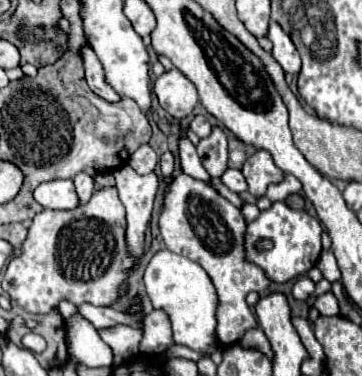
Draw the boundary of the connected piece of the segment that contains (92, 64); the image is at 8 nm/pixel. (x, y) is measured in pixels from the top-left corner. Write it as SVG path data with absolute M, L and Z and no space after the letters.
M85 46L85 48L83 48L83 60L85 60L85 80L87 80L89 88L91 88L97 96L101 96L101 98L105 98L105 100L109 100L109 102L117 102L117 100L119 100L119 94L107 84L103 66L101 66L101 62L97 60L95 52L91 50L91 46Z

